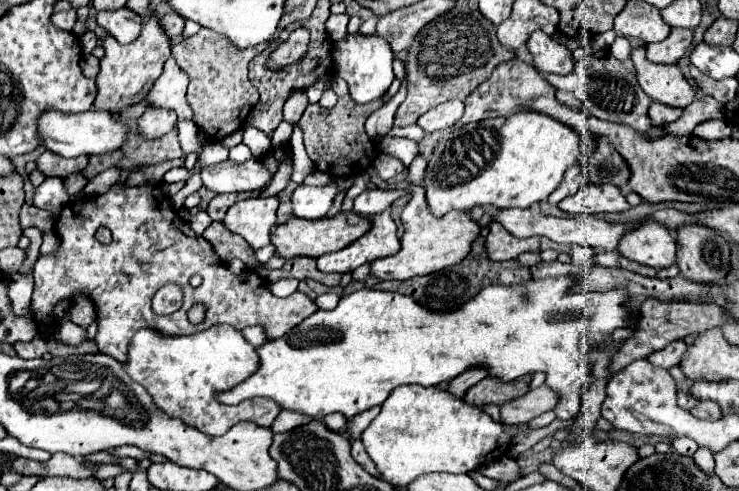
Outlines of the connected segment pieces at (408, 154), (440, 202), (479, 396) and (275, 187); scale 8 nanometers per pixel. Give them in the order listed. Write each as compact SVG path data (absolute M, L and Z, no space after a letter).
M384 136L381 138L380 146L384 153L400 159L406 168L410 166L418 154L417 143L407 138L392 138Z
M518 112L508 118L472 122L440 138L424 174L426 202L436 218L450 210L470 212L474 206L484 204L530 208L556 190L566 168L578 164L580 154L582 136L538 112Z
M530 376L518 378L518 380L508 382L508 384L500 384L498 380L484 378L466 392L464 400L466 400L466 404L472 404L472 406L484 406L484 404L502 406L510 400L520 398L520 394L526 394L528 384L530 384Z
M290 158L290 164L282 164L282 166L278 168L278 172L276 172L272 184L266 186L266 188L260 192L260 196L276 196L280 190L284 190L284 188L288 186L288 182L290 182L290 174L288 174L288 172L292 172L292 158Z

